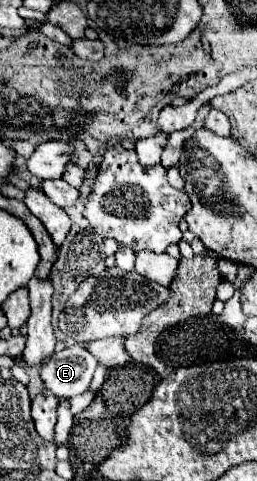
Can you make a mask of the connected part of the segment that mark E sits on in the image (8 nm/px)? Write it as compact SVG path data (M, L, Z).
M80 344L54 352L40 368L40 378L60 398L70 398L86 392L98 362Z

